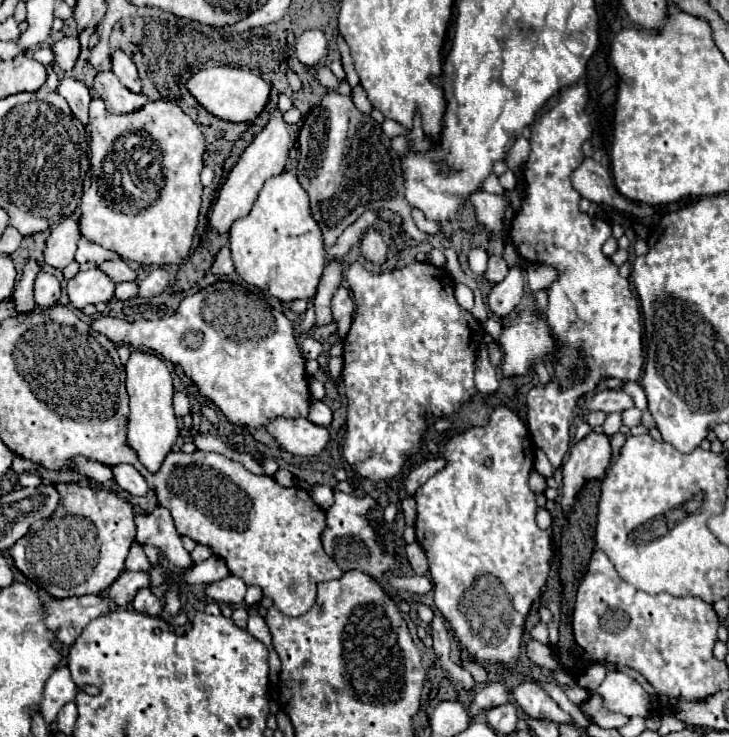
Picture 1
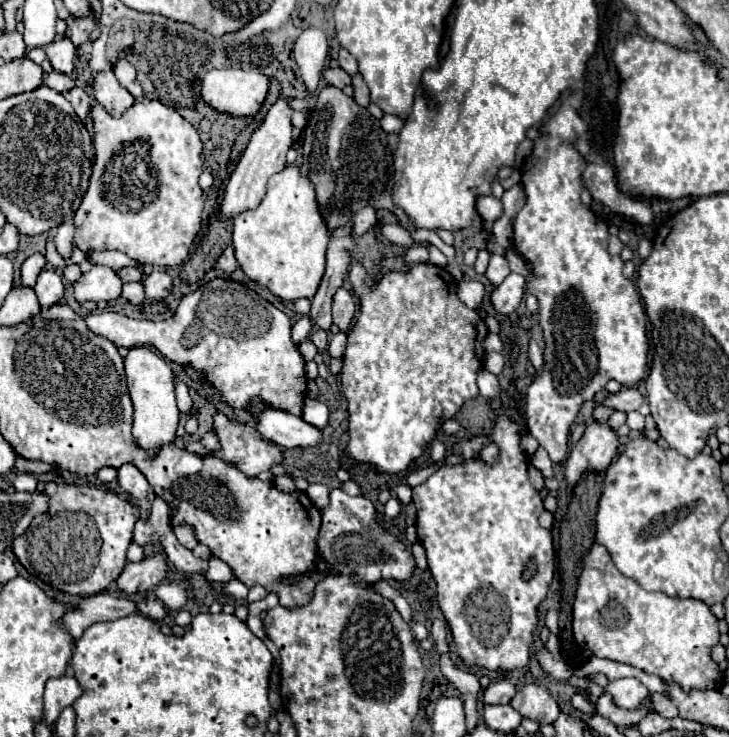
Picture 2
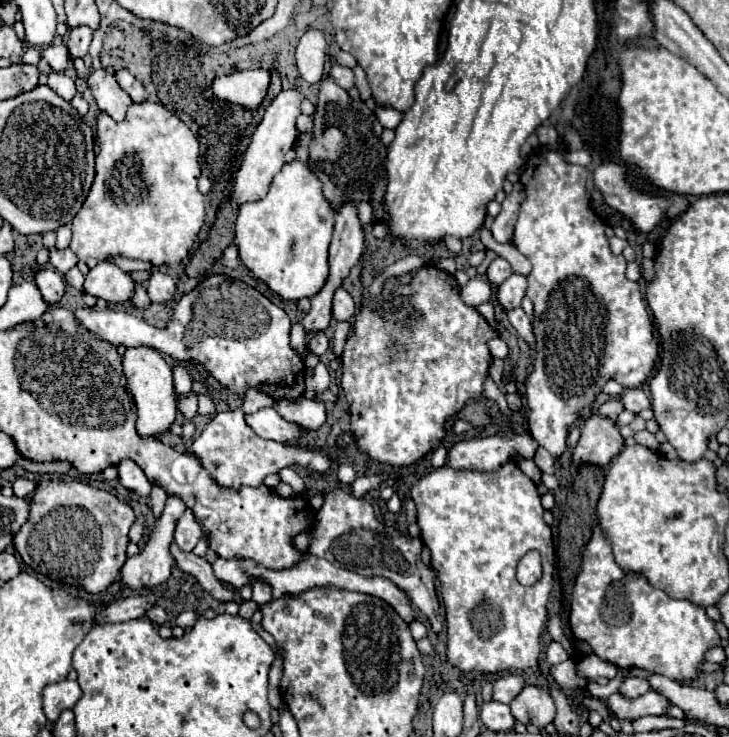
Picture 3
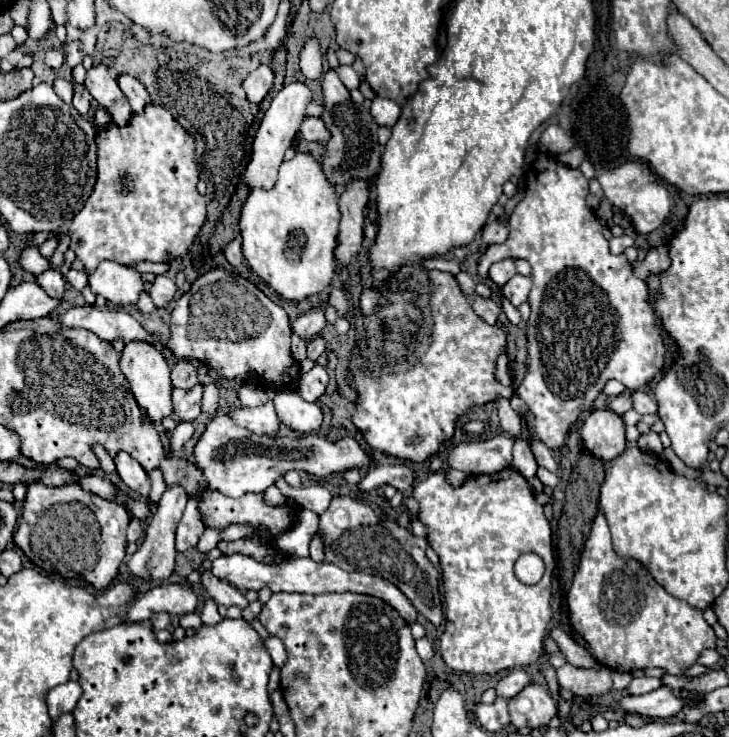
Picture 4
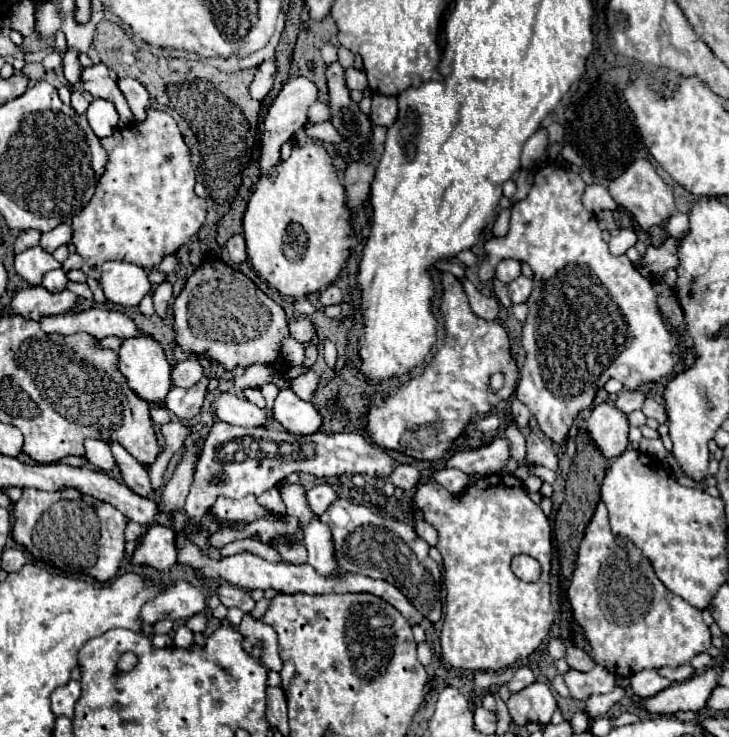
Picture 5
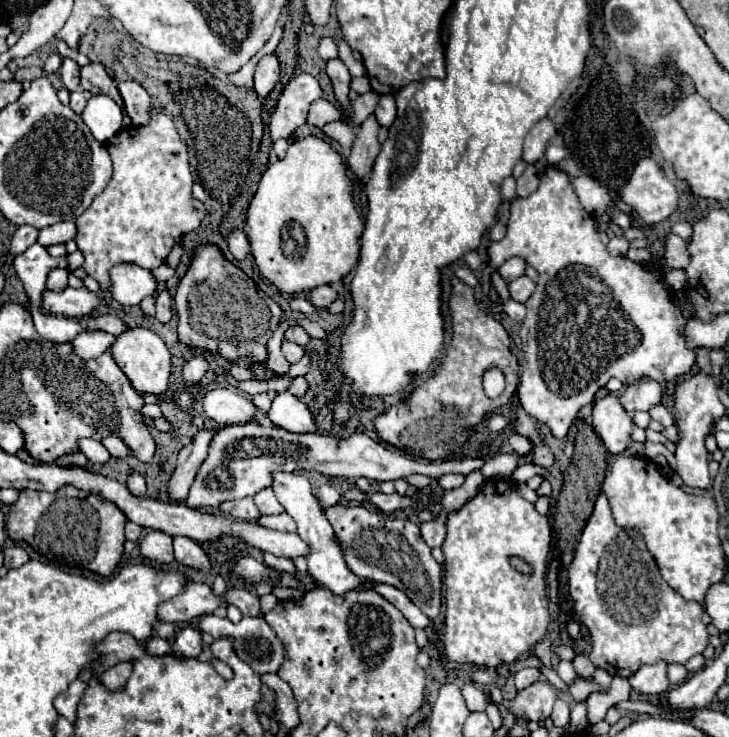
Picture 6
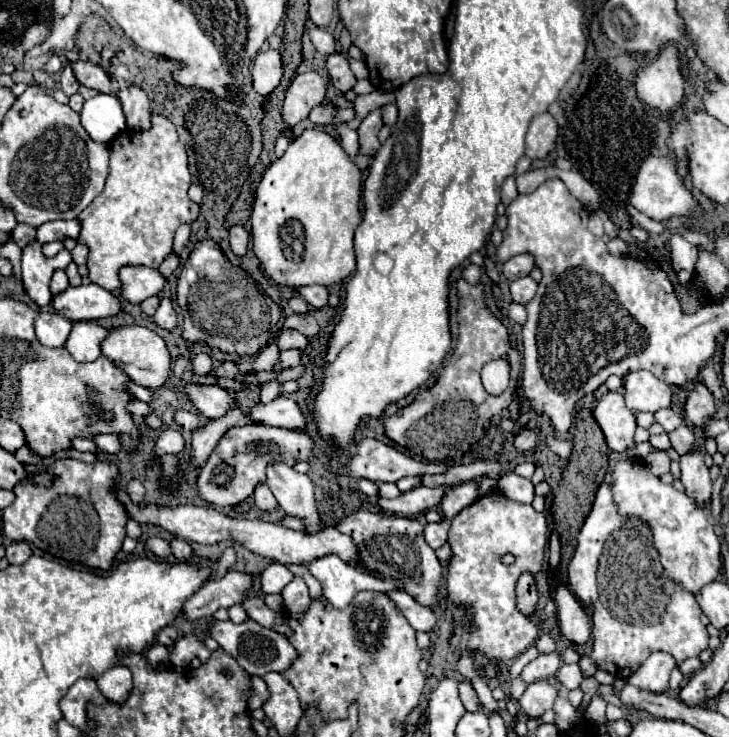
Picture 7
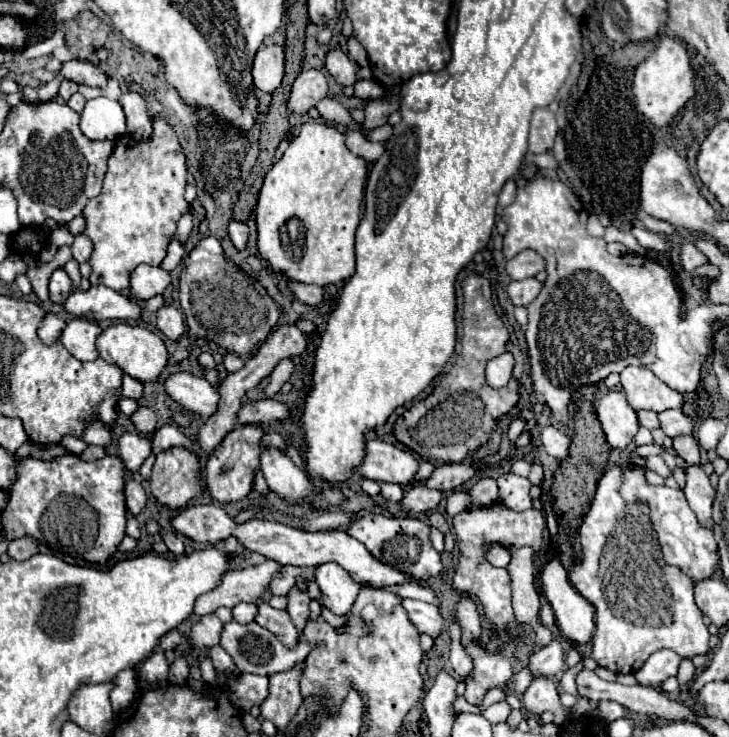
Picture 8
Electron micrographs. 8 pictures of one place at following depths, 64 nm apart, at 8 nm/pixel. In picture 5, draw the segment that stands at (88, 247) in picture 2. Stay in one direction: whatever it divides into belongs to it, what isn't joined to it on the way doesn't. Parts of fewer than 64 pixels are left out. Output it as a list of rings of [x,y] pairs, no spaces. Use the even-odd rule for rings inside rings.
[[[150,108],[144,122],[116,128],[112,136],[102,140],[102,146],[108,152],[108,168],[96,188],[94,200],[90,200],[90,204],[72,220],[72,244],[84,258],[82,270],[88,278],[96,280],[102,274],[102,264],[108,260],[132,262],[146,270],[156,268],[164,256],[174,254],[184,242],[188,242],[206,220],[206,200],[194,194],[196,174],[190,162],[190,150],[170,114]]]

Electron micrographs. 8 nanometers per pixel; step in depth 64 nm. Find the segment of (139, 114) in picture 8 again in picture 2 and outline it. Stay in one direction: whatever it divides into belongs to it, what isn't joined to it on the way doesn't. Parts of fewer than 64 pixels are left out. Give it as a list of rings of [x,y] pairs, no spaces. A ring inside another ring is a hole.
[[[118,60],[118,64],[114,66],[114,74],[118,78],[118,82],[136,98],[136,100],[142,100],[144,98],[144,92],[142,92],[142,86],[140,82],[136,82],[136,70],[130,62],[126,60]]]

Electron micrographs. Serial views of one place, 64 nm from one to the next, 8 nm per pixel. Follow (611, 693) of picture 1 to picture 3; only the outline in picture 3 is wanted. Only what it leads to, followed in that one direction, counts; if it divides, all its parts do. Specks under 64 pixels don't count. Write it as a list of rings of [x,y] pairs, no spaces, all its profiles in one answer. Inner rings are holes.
[[[628,678],[622,686],[620,686],[620,694],[626,698],[638,698],[642,694],[646,694],[650,690],[648,680],[642,678]]]

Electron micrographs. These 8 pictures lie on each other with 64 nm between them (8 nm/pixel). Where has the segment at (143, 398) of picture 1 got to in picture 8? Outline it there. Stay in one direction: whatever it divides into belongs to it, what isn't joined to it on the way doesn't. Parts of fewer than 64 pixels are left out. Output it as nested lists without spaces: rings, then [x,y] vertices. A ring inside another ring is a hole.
[[[112,324],[104,328],[102,334],[96,338],[96,350],[100,358],[106,358],[108,362],[120,366],[126,374],[134,376],[140,382],[154,382],[164,372],[166,362],[168,362],[168,352],[162,338],[140,326]]]

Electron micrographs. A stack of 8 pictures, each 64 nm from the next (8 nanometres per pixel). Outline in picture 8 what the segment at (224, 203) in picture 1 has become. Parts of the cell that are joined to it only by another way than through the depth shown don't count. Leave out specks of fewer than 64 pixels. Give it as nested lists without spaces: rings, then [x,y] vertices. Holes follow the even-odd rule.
[[[304,70],[294,86],[288,100],[288,108],[292,112],[304,114],[312,106],[316,106],[318,100],[322,100],[328,94],[328,80],[320,70]]]

